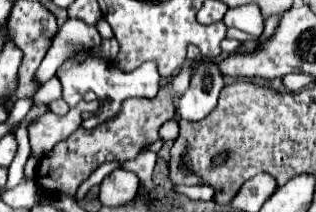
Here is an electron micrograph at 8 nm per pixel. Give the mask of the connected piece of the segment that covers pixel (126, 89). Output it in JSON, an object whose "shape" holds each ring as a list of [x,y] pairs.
{"shape":[[[85,49],[81,51],[73,51],[65,61],[63,65],[57,69],[57,79],[61,81],[61,87],[63,87],[63,99],[67,101],[69,107],[77,105],[83,95],[87,91],[93,91],[99,99],[99,103],[103,103],[103,109],[101,109],[101,115],[97,117],[89,117],[85,119],[81,125],[85,129],[91,129],[91,127],[97,127],[99,123],[115,117],[121,109],[121,103],[125,99],[131,99],[131,97],[155,97],[157,91],[159,91],[159,73],[157,73],[157,67],[155,63],[147,61],[143,63],[141,67],[133,69],[133,71],[121,71],[119,67],[115,67],[113,61],[109,59],[103,59],[103,57],[85,57],[83,61],[77,61],[77,55],[79,53],[87,53]]]}

